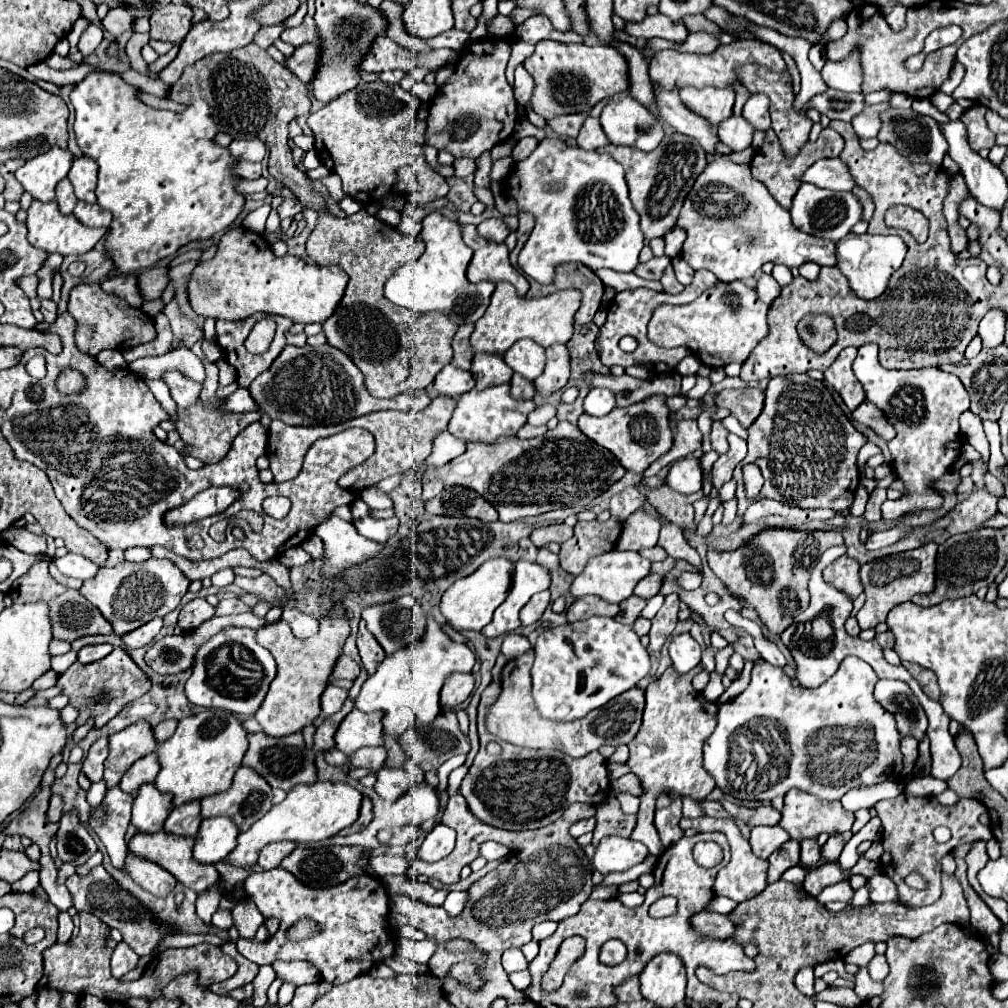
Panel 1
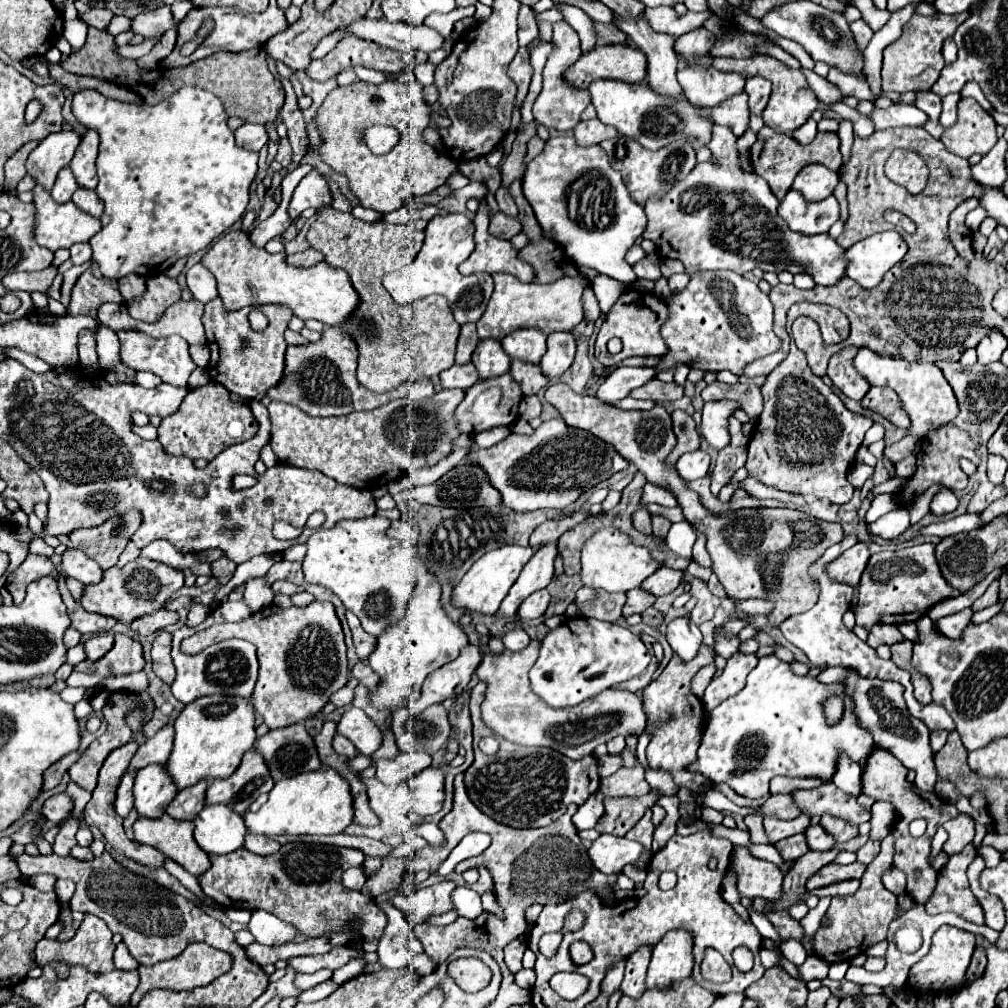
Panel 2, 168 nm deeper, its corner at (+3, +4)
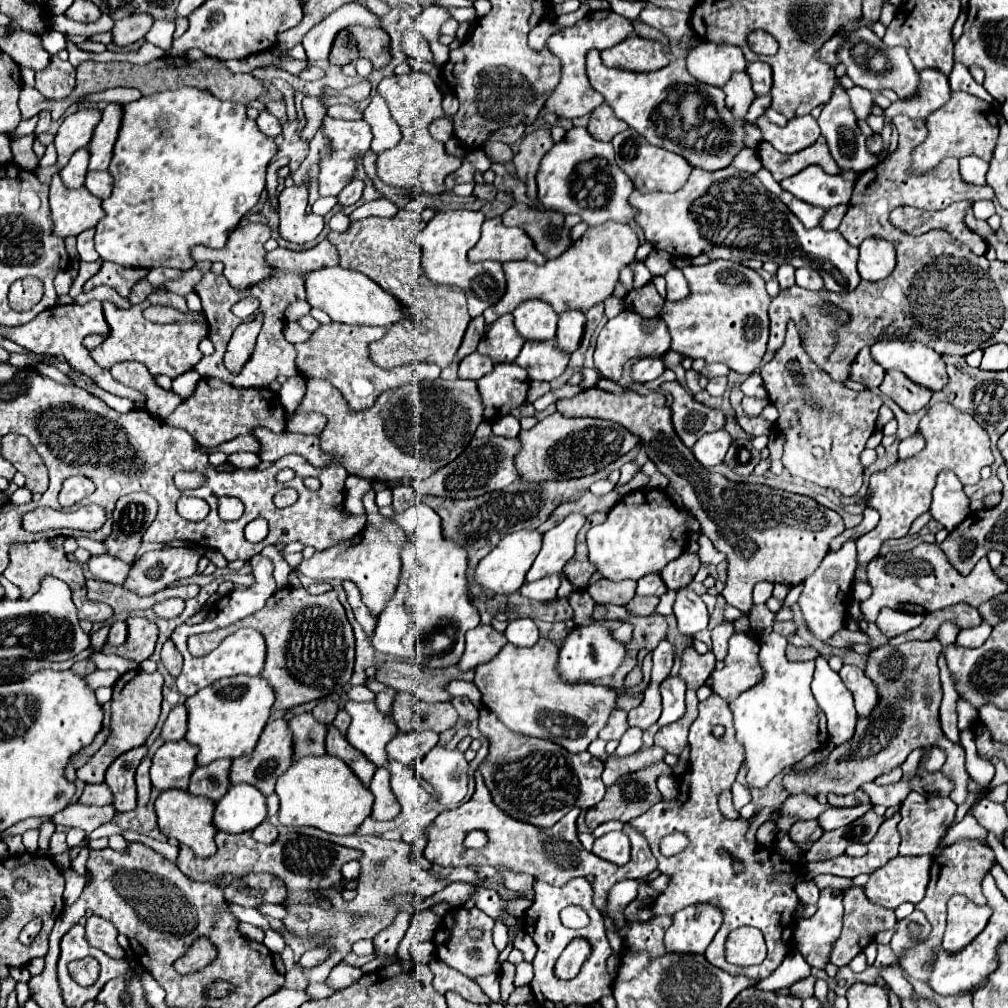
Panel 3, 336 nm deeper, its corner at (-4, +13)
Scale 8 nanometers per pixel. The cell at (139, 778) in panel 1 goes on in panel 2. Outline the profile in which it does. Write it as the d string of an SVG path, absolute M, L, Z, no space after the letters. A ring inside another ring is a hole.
M164 725L154 737L150 737L144 745L140 745L136 755L132 757L130 769L142 769L150 763L166 763L172 751L172 741L174 741L174 727Z

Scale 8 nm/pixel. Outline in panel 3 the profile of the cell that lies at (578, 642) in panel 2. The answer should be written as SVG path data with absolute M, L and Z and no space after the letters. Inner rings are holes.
M593 622L589 626L575 626L565 638L563 646L557 654L557 674L567 684L579 682L595 682L599 678L615 674L615 670L625 662L629 654L627 642L619 642L613 638L613 632L605 628L601 622Z

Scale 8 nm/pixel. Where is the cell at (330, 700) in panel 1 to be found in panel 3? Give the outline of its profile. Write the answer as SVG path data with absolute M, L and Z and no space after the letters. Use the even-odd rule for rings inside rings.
M363 684L351 686L351 688L347 690L347 696L349 696L351 700L355 700L355 702L371 702L371 700L375 698L375 694L373 694L367 686L363 686Z

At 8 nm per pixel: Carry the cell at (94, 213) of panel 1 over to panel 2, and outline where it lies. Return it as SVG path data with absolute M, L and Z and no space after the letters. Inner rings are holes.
M78 189L72 195L72 201L86 213L90 213L92 217L100 217L102 215L102 199L96 195L96 191L88 191L88 189Z

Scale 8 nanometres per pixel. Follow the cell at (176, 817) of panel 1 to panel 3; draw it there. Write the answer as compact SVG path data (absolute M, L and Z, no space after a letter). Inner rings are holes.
M223 758L223 760L215 760L209 766L197 768L191 774L191 782L187 786L187 792L193 796L205 796L213 802L217 802L229 788L229 766L231 760Z

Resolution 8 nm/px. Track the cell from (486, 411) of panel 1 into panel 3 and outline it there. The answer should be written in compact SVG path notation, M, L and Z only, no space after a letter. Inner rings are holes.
M511 362L511 364L495 364L495 368L483 376L479 382L479 394L485 408L485 420L497 420L509 410L525 404L529 378L527 372Z

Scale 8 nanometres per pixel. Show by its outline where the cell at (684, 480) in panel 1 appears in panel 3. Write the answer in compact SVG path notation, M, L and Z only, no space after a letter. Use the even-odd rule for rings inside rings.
M719 430L719 432L701 436L697 444L691 448L691 452L703 468L711 468L723 462L729 444L731 444L731 436L725 430Z

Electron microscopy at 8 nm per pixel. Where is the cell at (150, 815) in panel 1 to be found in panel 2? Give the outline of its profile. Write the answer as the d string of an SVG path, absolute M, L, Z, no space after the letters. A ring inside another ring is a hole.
M148 765L136 773L134 805L140 815L150 819L160 817L176 793L176 783L168 779L166 765Z

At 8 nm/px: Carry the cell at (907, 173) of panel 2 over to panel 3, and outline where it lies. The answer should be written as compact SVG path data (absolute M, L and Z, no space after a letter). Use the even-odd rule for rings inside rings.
M953 92L951 102L947 102L943 110L931 114L931 118L927 120L927 130L929 130L927 138L911 152L909 172L915 176L931 172L947 156L963 158L975 154L983 160L989 160L999 136L999 120L985 100L971 96L967 92Z

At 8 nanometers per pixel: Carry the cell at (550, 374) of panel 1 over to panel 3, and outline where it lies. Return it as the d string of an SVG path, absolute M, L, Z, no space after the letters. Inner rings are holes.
M577 310L563 312L559 316L559 324L557 324L555 350L565 352L565 354L573 354L581 344L583 328L585 328L585 314L583 312L577 312Z

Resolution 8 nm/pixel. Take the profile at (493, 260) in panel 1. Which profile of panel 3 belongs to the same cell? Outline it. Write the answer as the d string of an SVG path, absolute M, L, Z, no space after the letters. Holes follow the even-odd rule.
M501 218L485 220L479 242L469 250L469 262L483 262L483 260L497 260L497 262L529 260L529 262L535 262L539 266L545 264L545 258L535 250L531 238L521 228L507 228L507 226L503 226L501 224Z

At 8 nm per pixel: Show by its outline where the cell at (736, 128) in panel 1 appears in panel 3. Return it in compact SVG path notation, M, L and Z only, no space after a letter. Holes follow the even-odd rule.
M745 72L733 74L731 80L723 86L725 92L725 104L733 112L735 118L743 120L751 102L755 100L755 92L751 88L751 78Z

